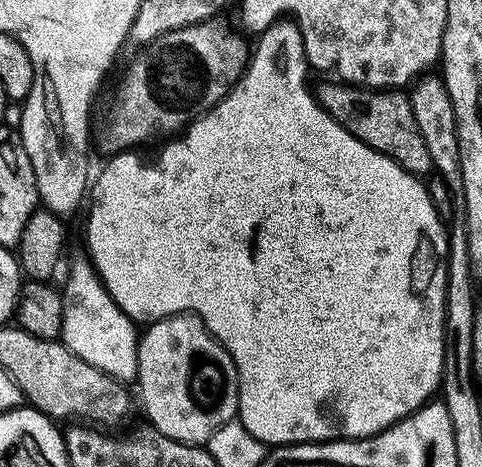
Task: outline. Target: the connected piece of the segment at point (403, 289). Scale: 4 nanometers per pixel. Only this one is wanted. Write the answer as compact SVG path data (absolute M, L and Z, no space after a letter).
M280 22L274 24L268 32L258 37L259 49L256 47L251 53L251 58L246 72L240 78L239 83L232 88L230 94L222 100L207 115L199 117L190 128L186 129L178 138L172 139L171 144L159 156L156 164L146 164L134 151L121 152L110 157L107 169L98 173L93 184L93 199L91 204L91 217L87 220L87 248L89 259L103 279L103 285L109 290L113 302L125 310L130 320L139 326L150 326L161 320L167 320L171 316L185 316L194 314L205 322L205 326L223 343L223 348L231 357L239 371L239 415L238 419L262 444L268 446L286 446L289 444L326 444L336 440L366 440L368 436L377 436L386 428L392 428L394 424L400 424L405 418L422 410L426 404L436 399L437 393L443 387L443 371L445 370L445 322L447 321L447 255L451 252L451 238L448 225L444 217L435 209L435 200L431 192L426 188L424 181L418 176L409 174L397 162L390 160L385 154L365 146L353 134L346 132L338 122L324 110L319 103L316 93L307 89L307 72L309 65L305 54L305 42L301 30L294 22Z

